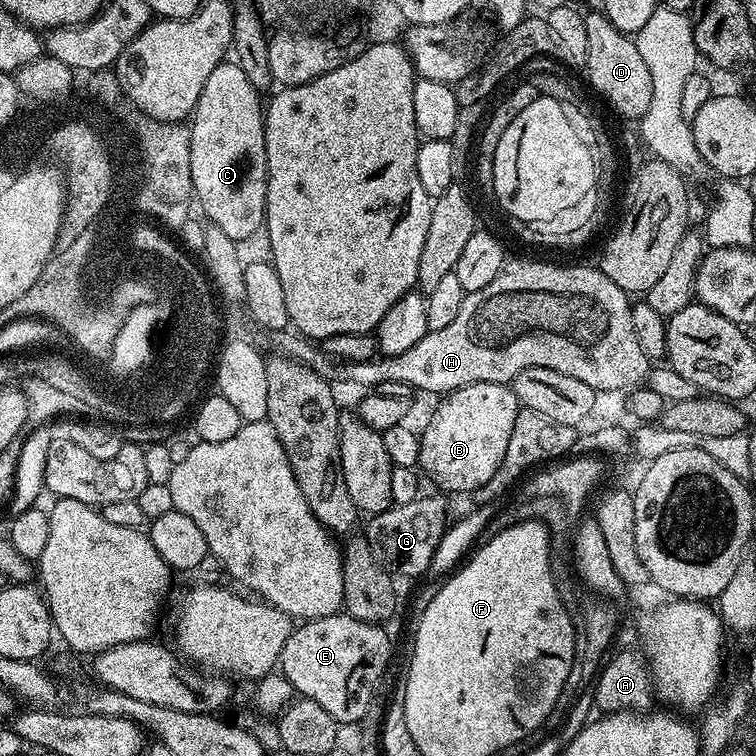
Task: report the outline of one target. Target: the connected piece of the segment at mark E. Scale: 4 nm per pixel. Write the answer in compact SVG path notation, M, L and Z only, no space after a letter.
M347 614L334 616L319 616L317 620L303 621L293 627L290 638L286 638L286 646L282 646L282 654L278 661L278 668L282 675L289 680L293 693L303 699L318 702L330 718L334 718L337 725L355 725L370 705L370 698L374 689L374 682L389 671L388 659L392 656L392 644L379 623L359 621Z

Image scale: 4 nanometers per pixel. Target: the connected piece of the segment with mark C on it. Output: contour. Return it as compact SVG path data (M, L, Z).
M222 62L210 70L206 86L196 103L196 111L190 117L190 178L195 203L200 203L207 223L222 230L226 238L245 242L256 231L264 228L264 207L268 193L268 155L264 141L264 113L261 93L246 78L240 65L235 62Z

